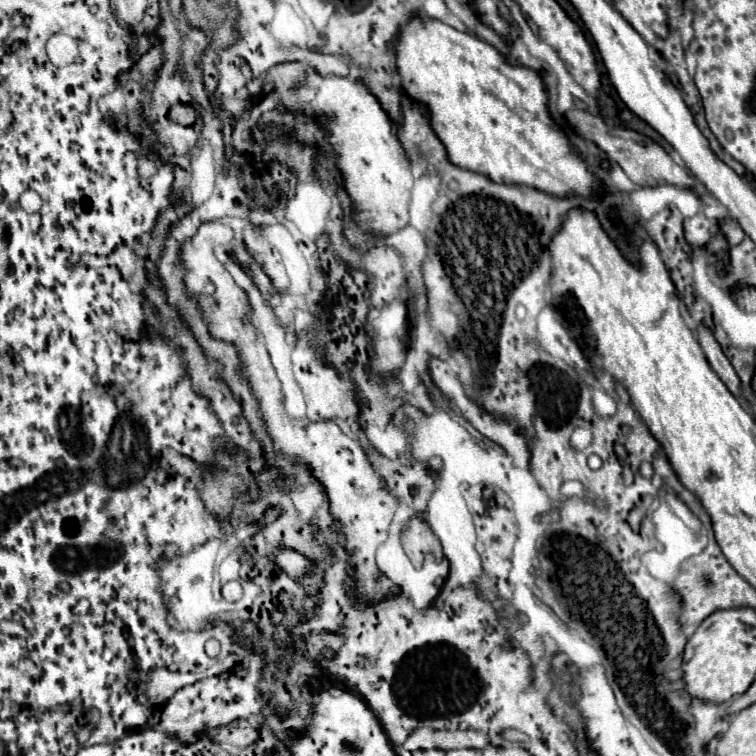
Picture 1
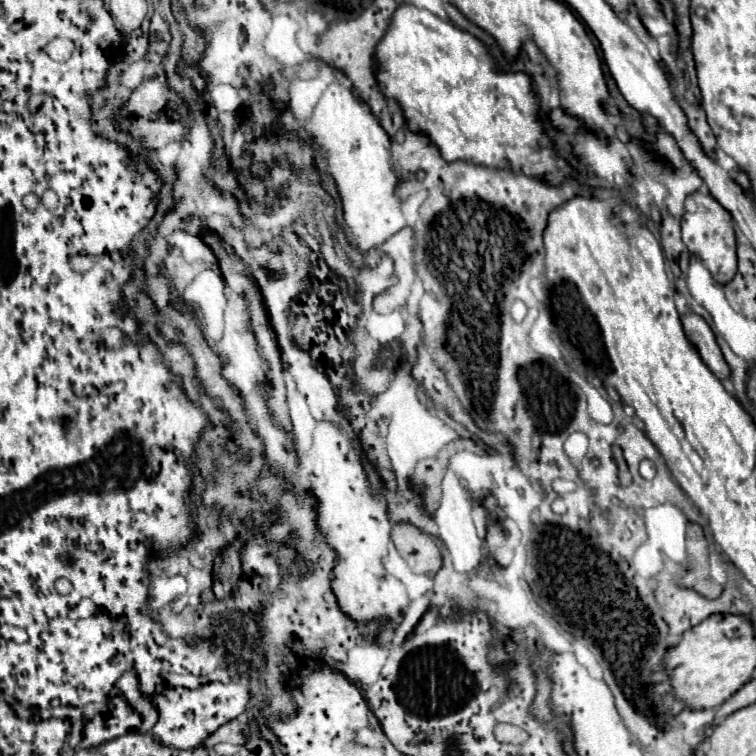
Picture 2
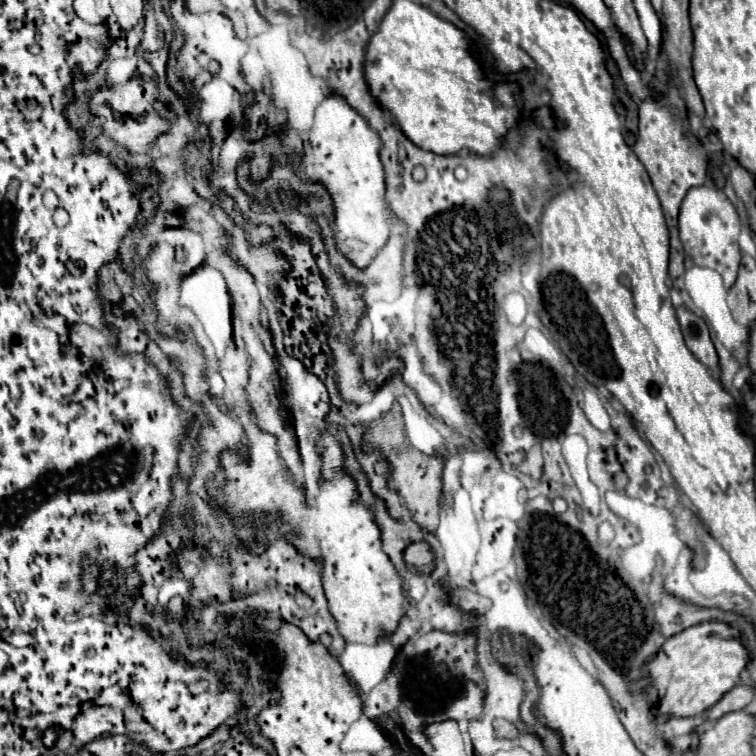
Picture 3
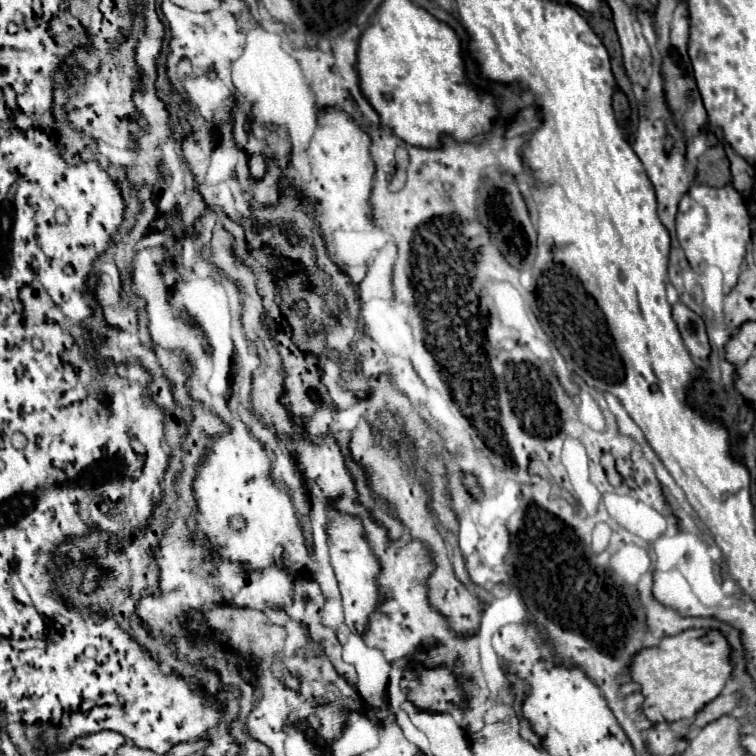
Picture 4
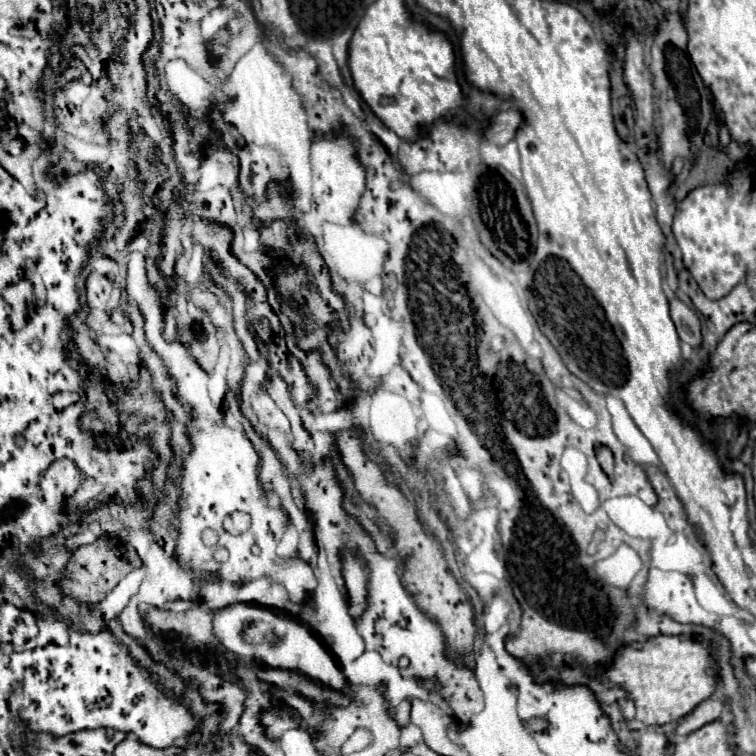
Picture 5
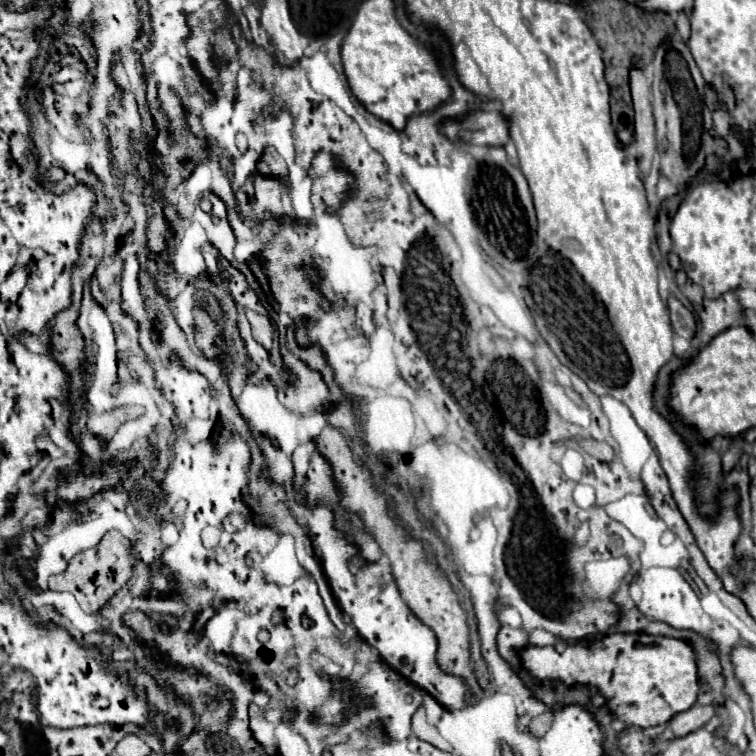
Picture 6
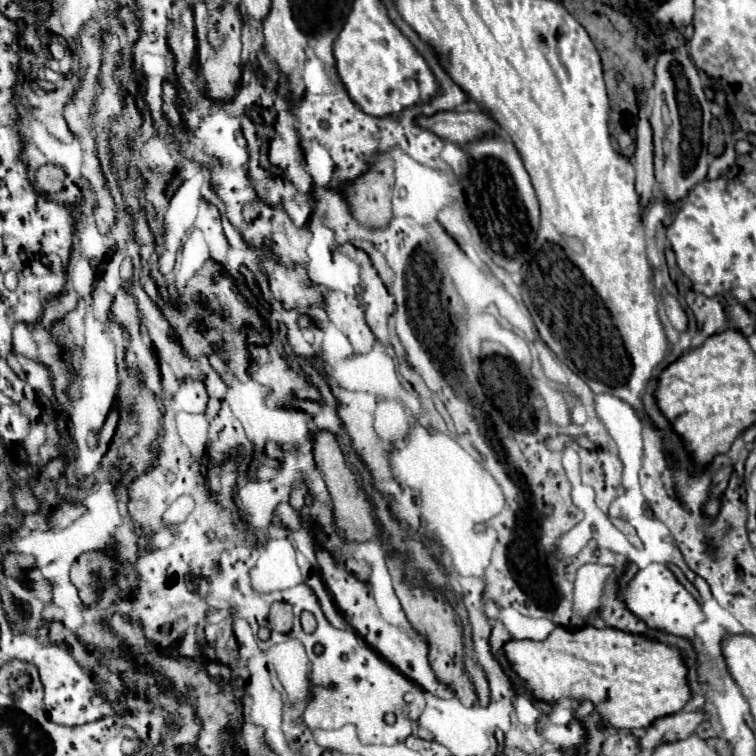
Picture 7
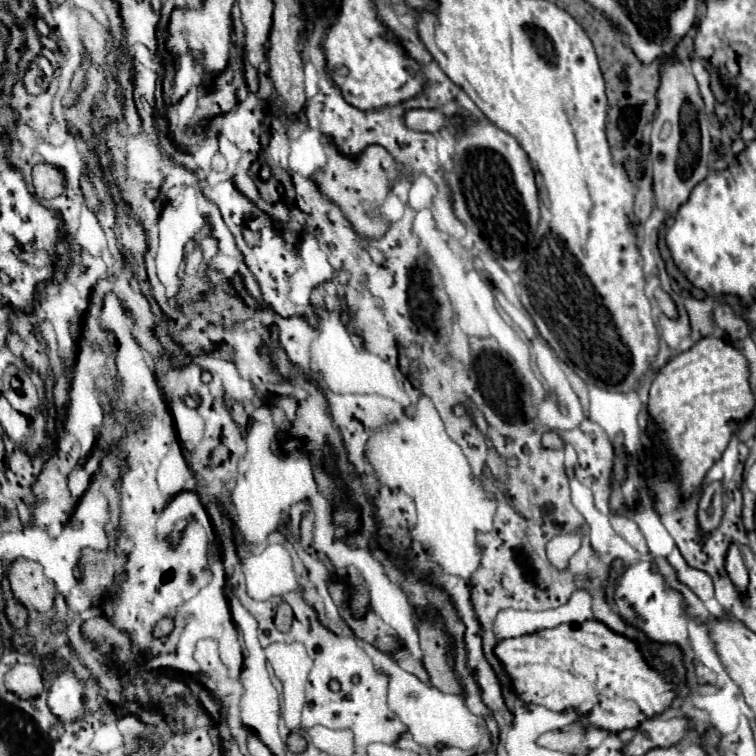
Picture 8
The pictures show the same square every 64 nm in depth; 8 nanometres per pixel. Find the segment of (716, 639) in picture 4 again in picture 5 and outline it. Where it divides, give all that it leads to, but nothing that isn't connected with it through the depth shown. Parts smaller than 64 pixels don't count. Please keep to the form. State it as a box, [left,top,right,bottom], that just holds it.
[604,636,726,736]

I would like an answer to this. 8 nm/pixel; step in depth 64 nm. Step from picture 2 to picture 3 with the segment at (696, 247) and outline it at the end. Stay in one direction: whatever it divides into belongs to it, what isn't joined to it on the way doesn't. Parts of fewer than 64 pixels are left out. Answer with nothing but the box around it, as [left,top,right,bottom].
[678,186,742,288]

